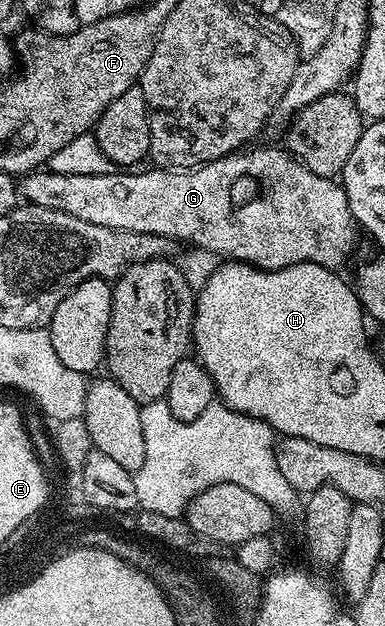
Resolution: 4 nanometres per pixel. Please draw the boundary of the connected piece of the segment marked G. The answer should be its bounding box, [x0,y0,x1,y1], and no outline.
[21,148,361,270]

